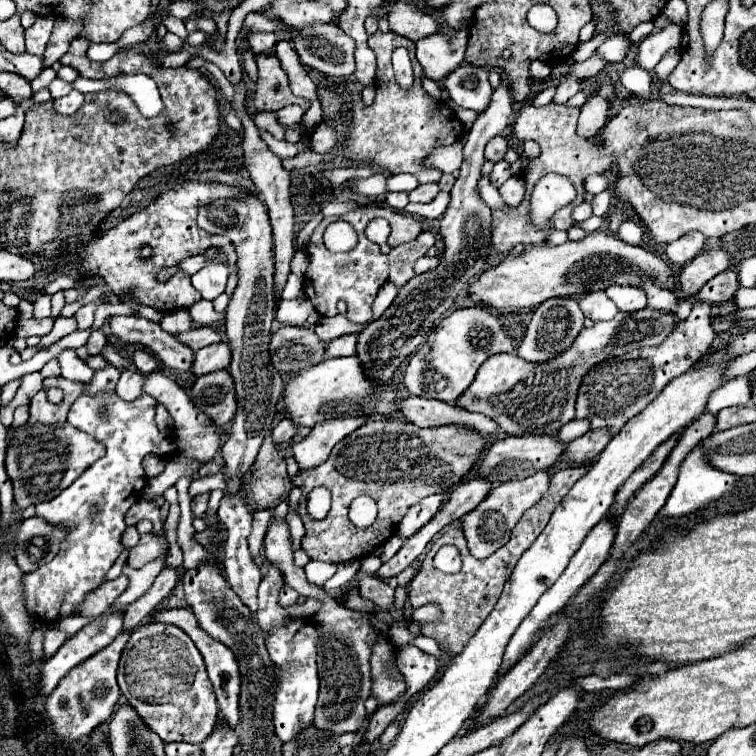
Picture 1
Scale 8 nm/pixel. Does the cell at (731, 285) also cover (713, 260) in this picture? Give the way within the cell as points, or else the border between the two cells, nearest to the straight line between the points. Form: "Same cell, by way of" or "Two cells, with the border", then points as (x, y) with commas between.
Two cells, with the border (694, 300), (699, 290), (705, 284), (708, 284), (711, 278), (732, 267)

